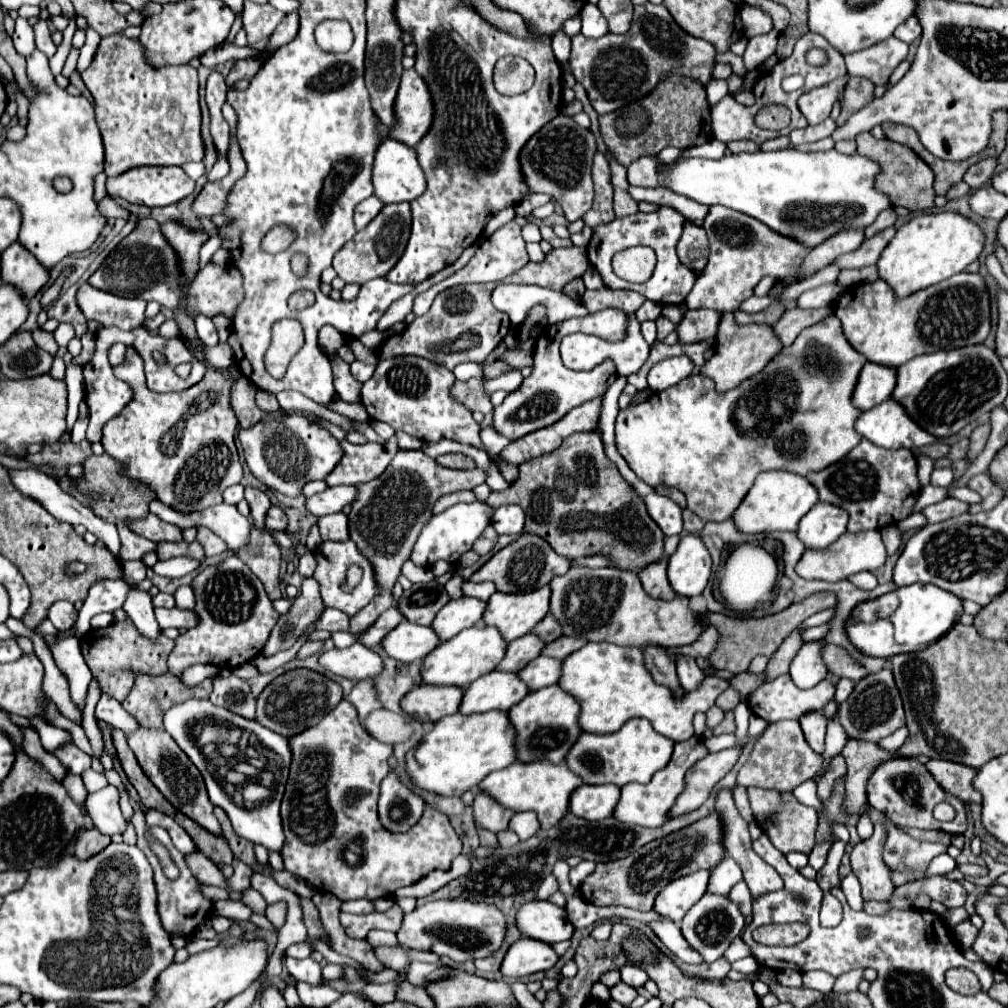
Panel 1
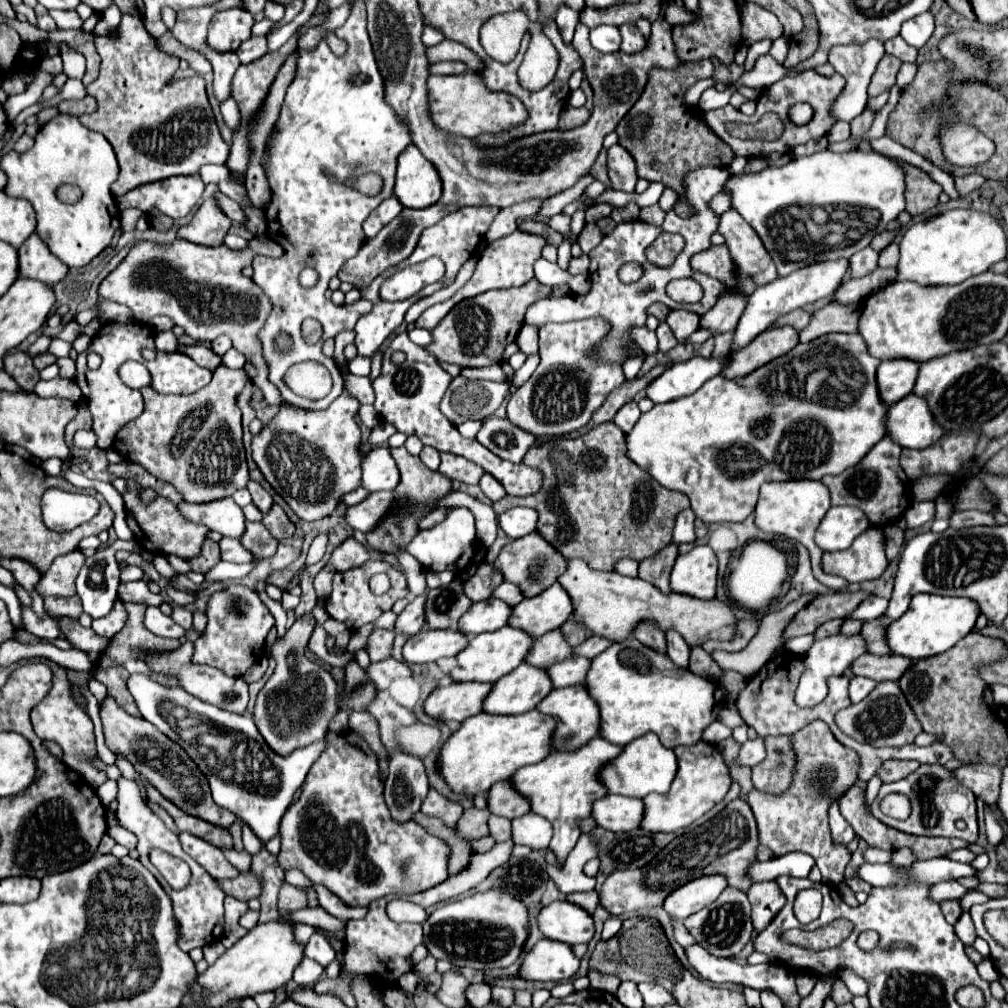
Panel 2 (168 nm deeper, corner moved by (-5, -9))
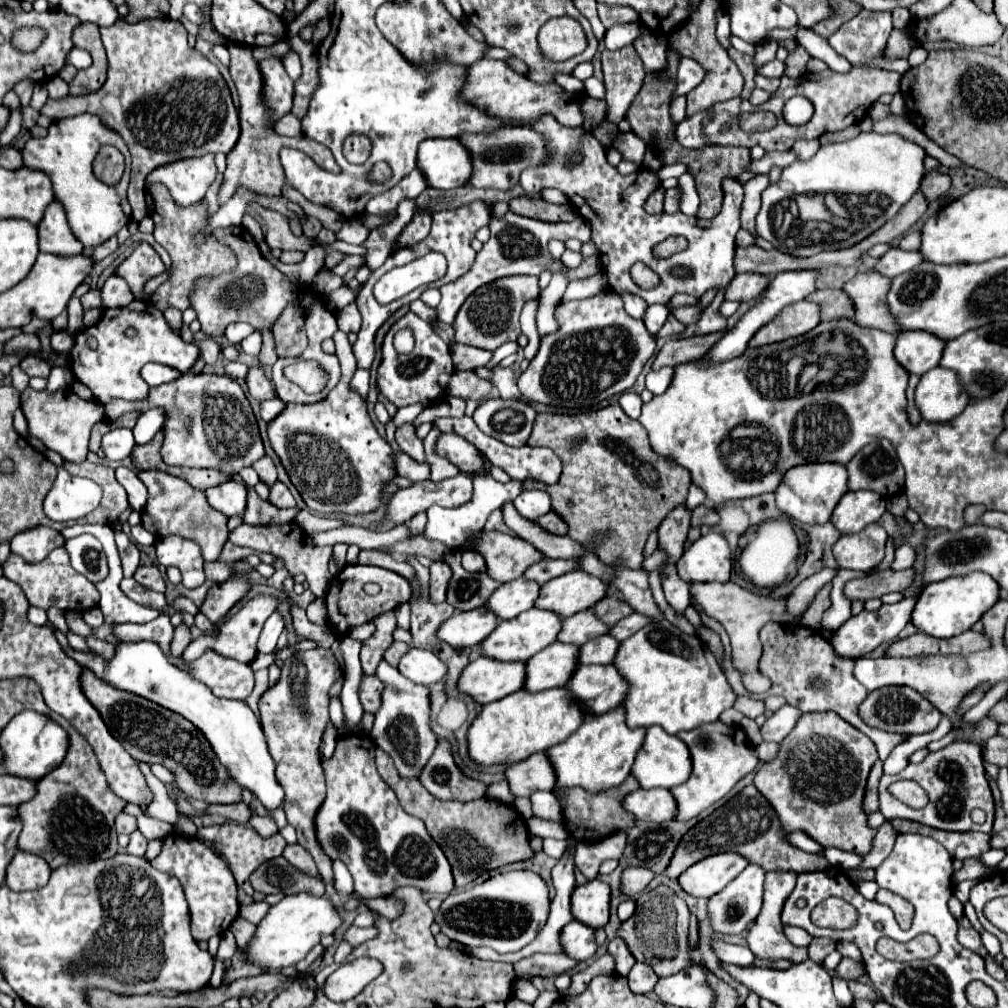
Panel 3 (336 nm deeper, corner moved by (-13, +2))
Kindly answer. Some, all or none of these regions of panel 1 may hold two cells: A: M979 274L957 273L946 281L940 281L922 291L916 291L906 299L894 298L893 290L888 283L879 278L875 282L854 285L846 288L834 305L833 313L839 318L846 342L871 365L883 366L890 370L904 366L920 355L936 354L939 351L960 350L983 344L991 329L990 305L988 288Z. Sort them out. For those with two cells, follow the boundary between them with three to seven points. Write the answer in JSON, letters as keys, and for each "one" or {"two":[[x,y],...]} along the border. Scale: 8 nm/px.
{"A":"one"}

